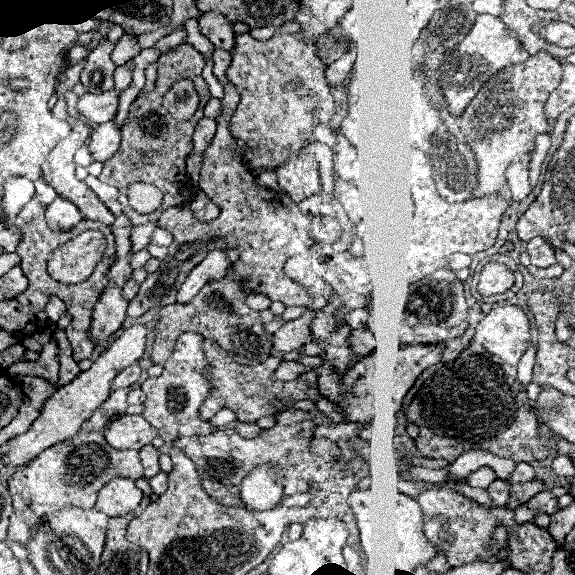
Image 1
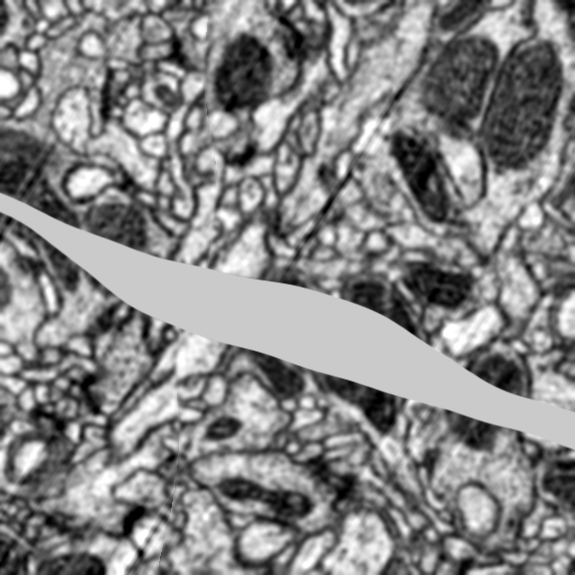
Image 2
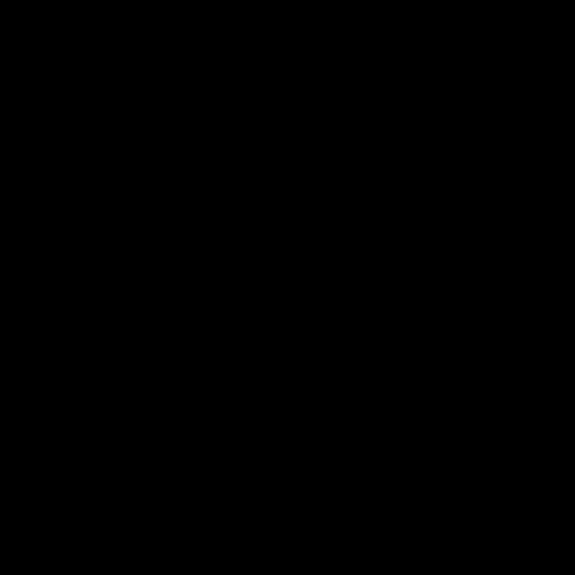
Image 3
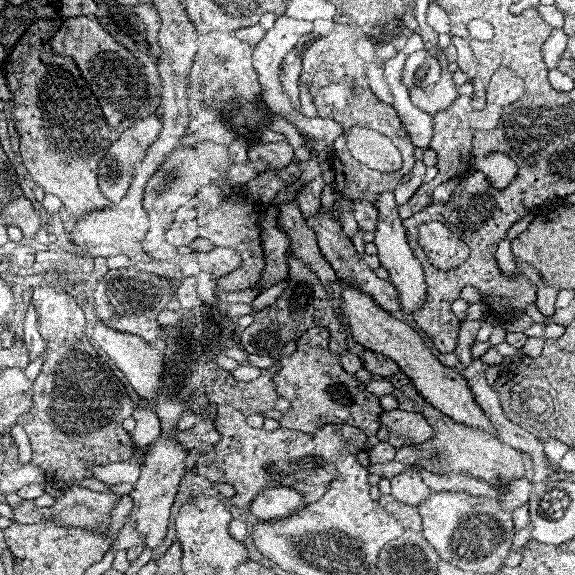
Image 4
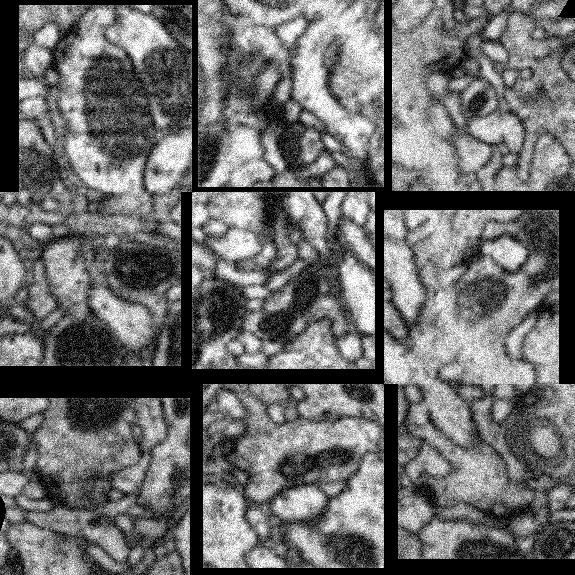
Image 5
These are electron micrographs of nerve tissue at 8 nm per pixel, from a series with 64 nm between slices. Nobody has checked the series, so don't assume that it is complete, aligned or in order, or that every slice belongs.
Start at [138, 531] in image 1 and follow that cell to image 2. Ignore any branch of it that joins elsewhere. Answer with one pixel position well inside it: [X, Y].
[205, 560]

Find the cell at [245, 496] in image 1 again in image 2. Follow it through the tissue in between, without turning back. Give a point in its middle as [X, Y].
[261, 541]

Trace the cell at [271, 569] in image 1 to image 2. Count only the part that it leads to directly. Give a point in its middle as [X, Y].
[365, 544]

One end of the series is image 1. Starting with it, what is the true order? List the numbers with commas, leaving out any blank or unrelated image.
1, 4, 5, 2

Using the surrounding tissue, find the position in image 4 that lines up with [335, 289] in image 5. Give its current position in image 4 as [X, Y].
[326, 300]

